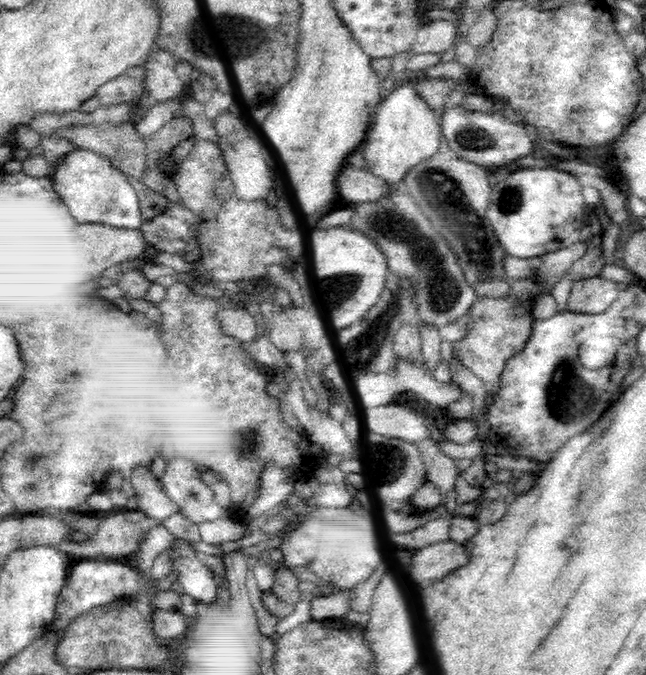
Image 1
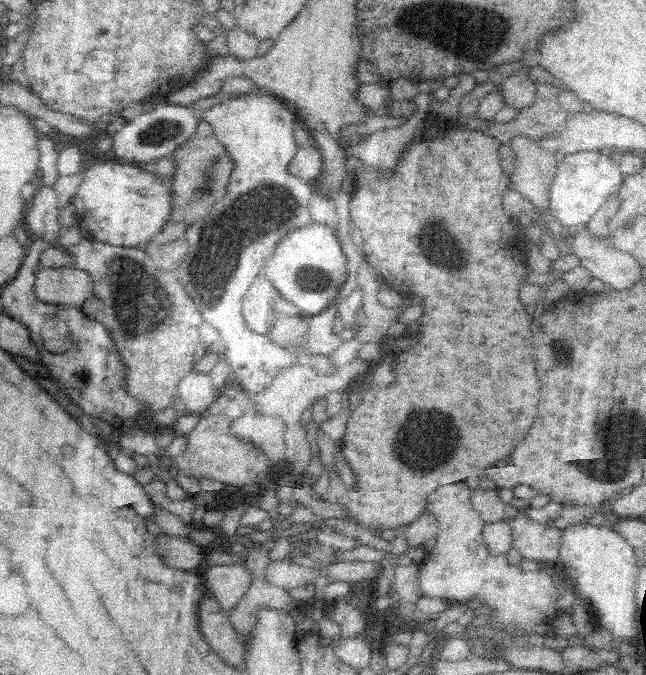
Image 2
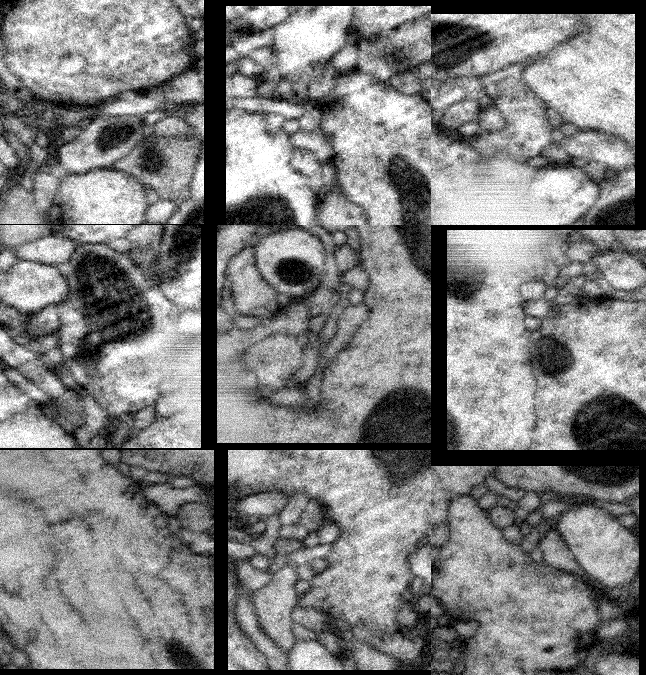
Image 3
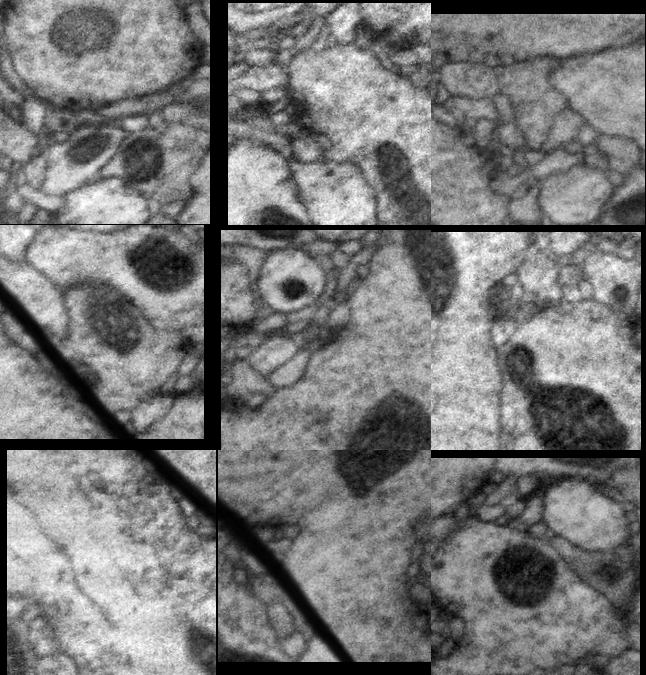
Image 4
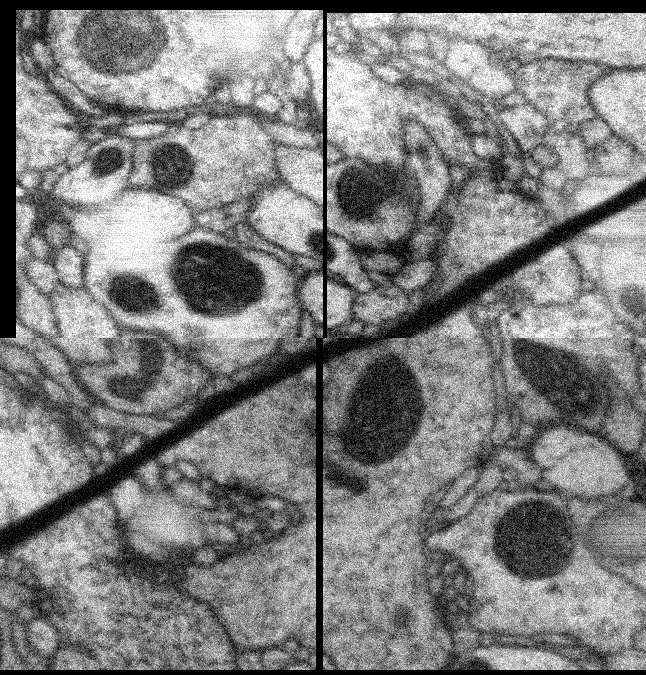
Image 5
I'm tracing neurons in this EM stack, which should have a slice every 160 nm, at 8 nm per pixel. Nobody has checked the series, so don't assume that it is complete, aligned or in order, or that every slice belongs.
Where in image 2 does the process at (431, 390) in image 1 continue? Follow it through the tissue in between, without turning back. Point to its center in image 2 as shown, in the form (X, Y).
(264, 203)

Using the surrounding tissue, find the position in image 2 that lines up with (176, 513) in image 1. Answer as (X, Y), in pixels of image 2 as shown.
(464, 520)

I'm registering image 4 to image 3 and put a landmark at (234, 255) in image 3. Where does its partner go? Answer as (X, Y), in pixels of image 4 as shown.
(227, 276)

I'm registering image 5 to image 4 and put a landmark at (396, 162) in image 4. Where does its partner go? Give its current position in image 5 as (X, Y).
(401, 184)

